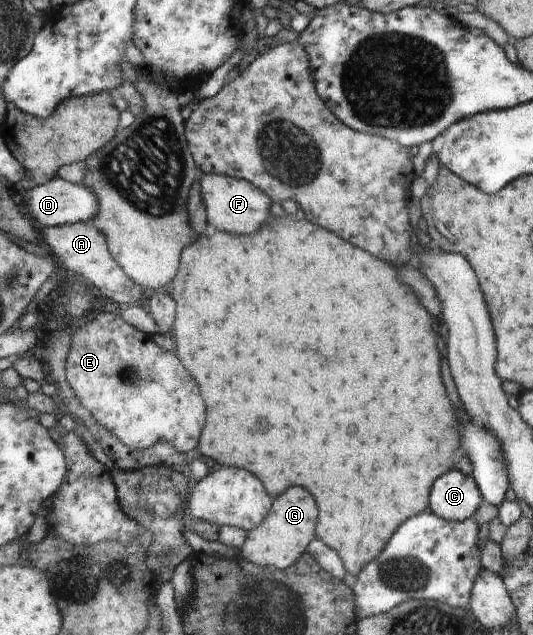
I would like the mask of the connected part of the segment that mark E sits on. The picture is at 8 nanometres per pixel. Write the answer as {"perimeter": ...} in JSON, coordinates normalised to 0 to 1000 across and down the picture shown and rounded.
{"perimeter":[[[178,490],[163,507],[137,515],[133,548],[124,567],[124,600],[182,665],[246,707],[270,710],[296,698],[313,698],[349,715],[373,696],[373,683],[385,668],[385,636],[366,598],[340,576],[328,557],[298,546],[285,528],[236,509],[225,490],[212,494]]]}

